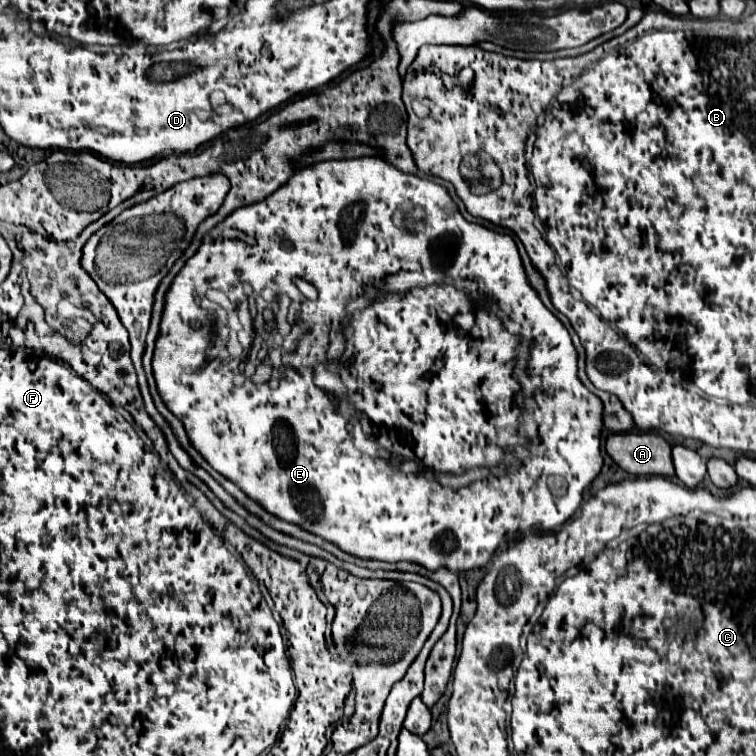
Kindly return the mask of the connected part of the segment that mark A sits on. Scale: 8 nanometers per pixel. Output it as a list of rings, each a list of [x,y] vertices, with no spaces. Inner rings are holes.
[[[615,433],[607,439],[607,453],[631,475],[675,477],[671,445],[657,433]]]

